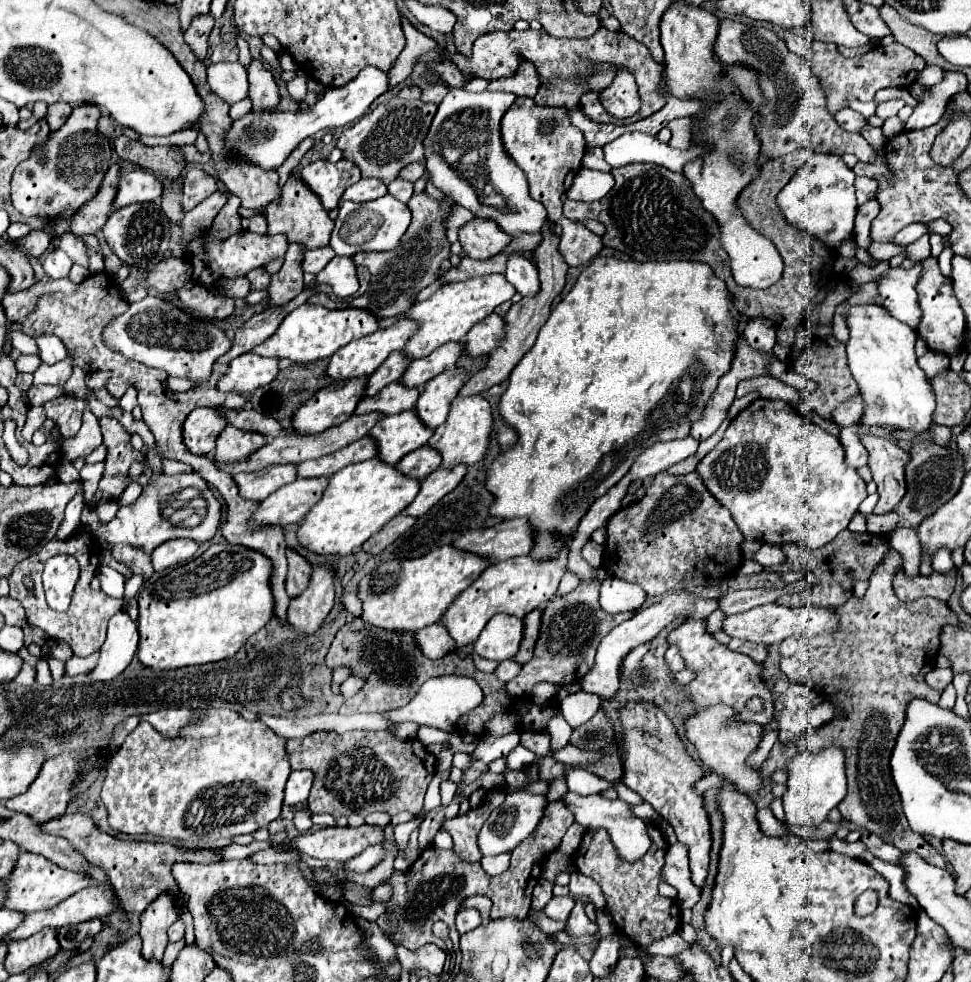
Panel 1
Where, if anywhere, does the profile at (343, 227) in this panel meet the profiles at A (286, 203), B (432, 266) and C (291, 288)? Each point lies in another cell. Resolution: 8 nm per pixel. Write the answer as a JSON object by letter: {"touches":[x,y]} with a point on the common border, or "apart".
{"A":{"touches":[331,232]},"B":{"touches":[399,241]},"C":"apart"}

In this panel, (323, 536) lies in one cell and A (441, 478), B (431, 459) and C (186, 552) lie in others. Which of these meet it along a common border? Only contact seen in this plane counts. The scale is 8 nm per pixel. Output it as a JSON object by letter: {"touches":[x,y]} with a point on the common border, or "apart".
{"A":{"touches":[414,496]},"B":{"touches":[407,474]},"C":"apart"}

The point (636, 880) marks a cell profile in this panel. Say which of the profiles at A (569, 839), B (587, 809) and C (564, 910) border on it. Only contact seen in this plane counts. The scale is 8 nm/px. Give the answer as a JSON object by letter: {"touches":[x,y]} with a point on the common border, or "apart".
{"A":{"touches":[579,843]},"B":{"touches":[614,844]},"C":"apart"}

